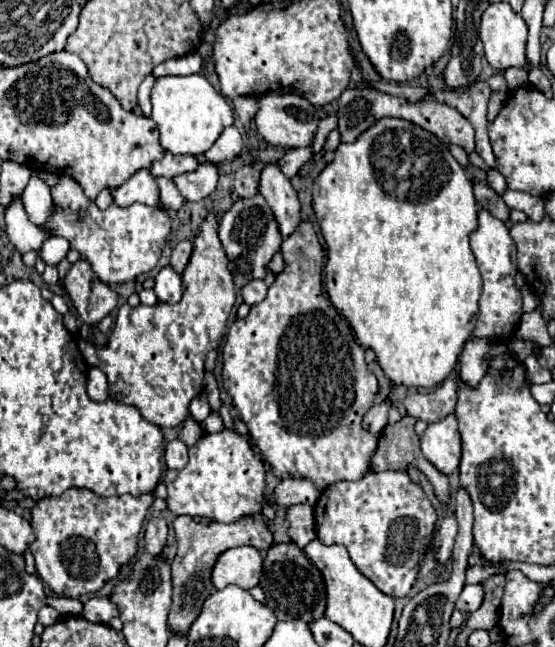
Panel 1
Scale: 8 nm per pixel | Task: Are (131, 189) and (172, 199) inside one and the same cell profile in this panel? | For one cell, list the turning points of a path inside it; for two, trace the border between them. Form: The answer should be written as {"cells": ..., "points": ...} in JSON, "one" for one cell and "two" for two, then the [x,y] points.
{"cells":"two","points":[[157,177],[157,185],[159,186],[160,200],[162,201],[162,204],[164,204],[166,210]]}

